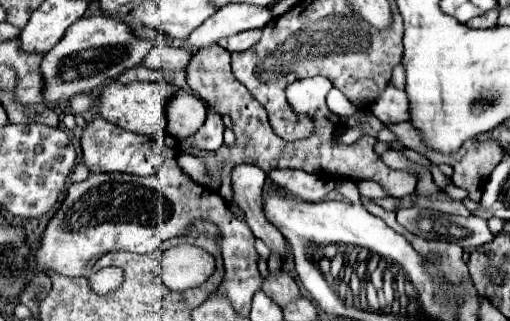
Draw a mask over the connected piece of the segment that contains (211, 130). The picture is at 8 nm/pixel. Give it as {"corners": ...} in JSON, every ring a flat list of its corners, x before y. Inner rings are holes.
{"corners":[[206,103,206,109,208,109,208,117,206,117,206,123,196,131,196,133,189,138,189,142,202,150,216,151,223,143,224,123,222,121,222,115,210,107]]}

